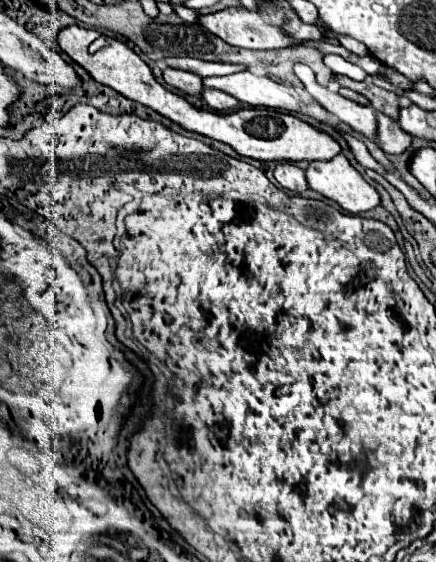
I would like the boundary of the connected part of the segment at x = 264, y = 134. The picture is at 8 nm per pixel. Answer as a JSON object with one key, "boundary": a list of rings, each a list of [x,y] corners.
{"boundary":[[[66,26],[58,32],[60,48],[74,62],[78,62],[84,70],[88,70],[96,82],[106,84],[106,86],[114,88],[116,92],[120,92],[122,96],[160,112],[162,116],[170,118],[172,122],[184,126],[190,132],[198,132],[198,134],[210,136],[214,140],[220,140],[220,142],[232,146],[240,156],[262,160],[262,162],[268,162],[268,160],[290,160],[290,162],[308,160],[308,162],[312,162],[312,160],[330,160],[342,152],[340,144],[330,134],[310,126],[308,122],[304,122],[288,112],[280,112],[274,108],[246,108],[246,110],[242,108],[234,114],[198,110],[190,102],[186,102],[182,96],[160,86],[156,82],[154,74],[150,72],[148,64],[120,40],[106,38],[108,44],[104,48],[100,48],[98,52],[90,54],[88,46],[96,38],[98,38],[96,30],[88,30],[88,28],[80,28],[80,26]]]}

